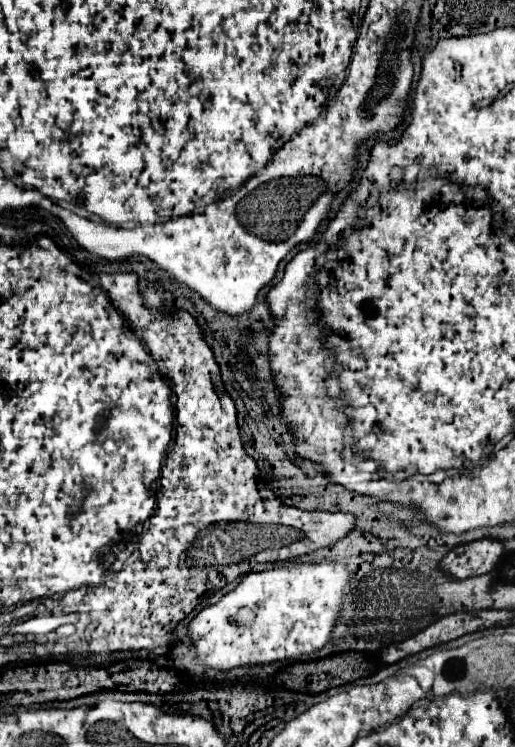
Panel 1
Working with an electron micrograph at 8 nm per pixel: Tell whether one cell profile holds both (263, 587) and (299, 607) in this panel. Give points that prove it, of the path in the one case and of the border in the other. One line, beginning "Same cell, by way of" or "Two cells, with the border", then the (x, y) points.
Same cell, by way of (283, 601)

